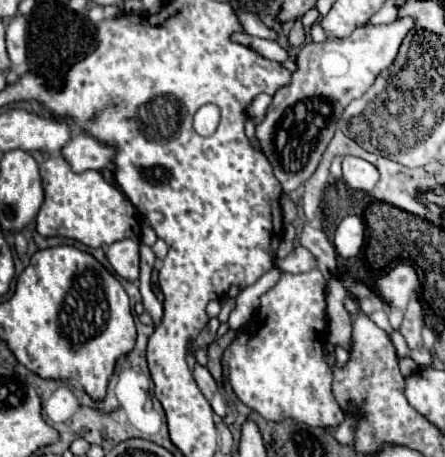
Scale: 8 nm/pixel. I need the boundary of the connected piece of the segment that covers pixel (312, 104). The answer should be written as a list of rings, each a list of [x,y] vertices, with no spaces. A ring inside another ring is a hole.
[[[406,16],[390,24],[368,24],[356,28],[348,38],[326,40],[320,44],[308,42],[300,48],[296,56],[298,70],[292,72],[290,84],[282,86],[274,94],[266,118],[262,124],[256,124],[260,150],[266,160],[270,160],[274,176],[286,194],[302,186],[316,172],[318,162],[338,128],[344,108],[354,98],[362,96],[374,84],[376,76],[394,62],[410,28],[414,28],[414,18]],[[318,100],[328,106],[326,114],[318,114]]]

